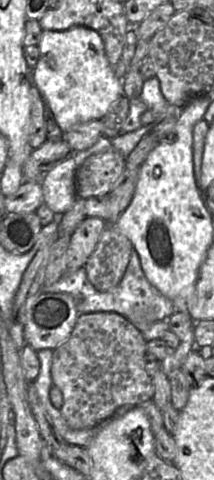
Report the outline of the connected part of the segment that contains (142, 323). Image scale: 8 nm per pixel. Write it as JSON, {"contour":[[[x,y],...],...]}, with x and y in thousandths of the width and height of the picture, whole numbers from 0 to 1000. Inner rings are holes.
{"contour":[[[631,519],[612,525],[593,560],[561,590],[495,608],[463,606],[439,598],[411,581],[402,558],[393,556],[210,596],[187,608],[304,610],[332,615],[360,629],[374,652],[467,648],[556,652],[668,692],[724,669],[790,663],[813,650],[804,623],[757,613],[682,579],[659,554],[650,529]]]}

